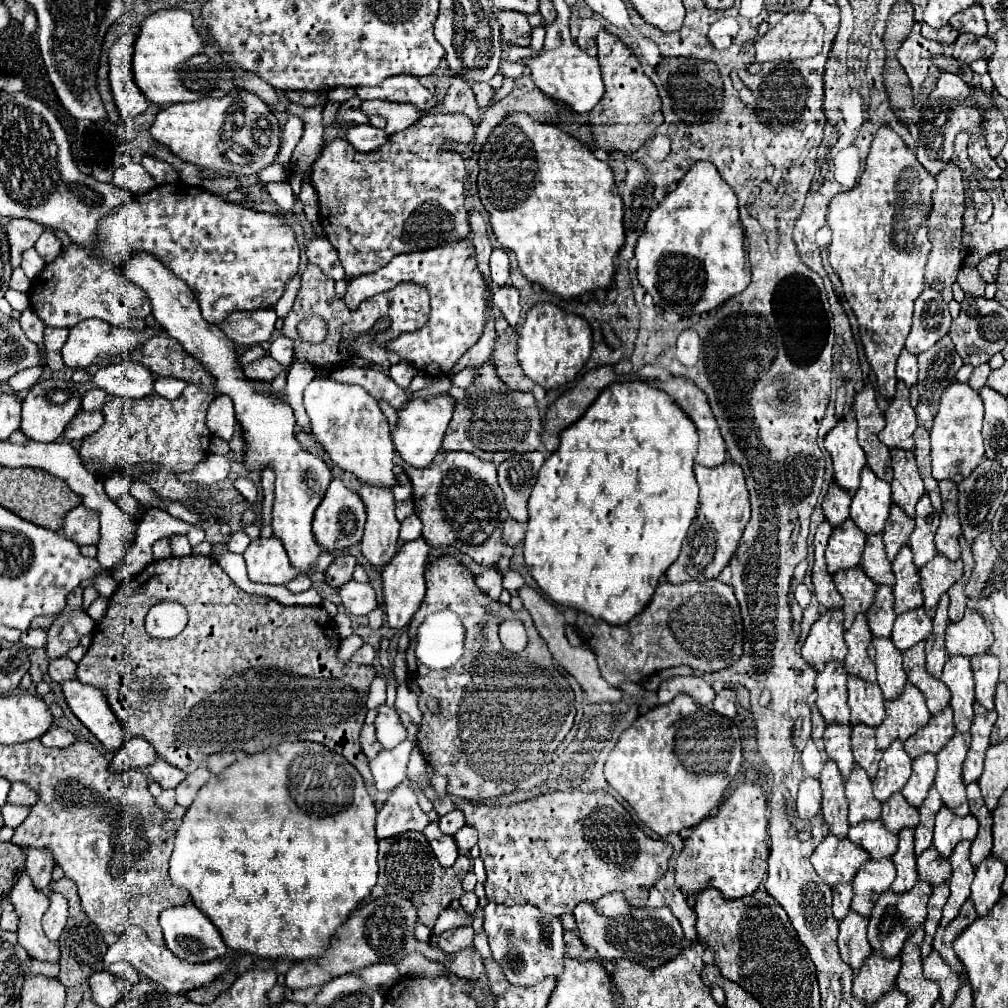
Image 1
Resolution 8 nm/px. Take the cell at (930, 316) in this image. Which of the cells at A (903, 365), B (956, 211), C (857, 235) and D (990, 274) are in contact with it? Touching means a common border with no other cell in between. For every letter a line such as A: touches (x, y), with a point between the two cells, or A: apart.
A: touches (910, 351)
B: touches (933, 287)
C: touches (912, 316)
D: apart

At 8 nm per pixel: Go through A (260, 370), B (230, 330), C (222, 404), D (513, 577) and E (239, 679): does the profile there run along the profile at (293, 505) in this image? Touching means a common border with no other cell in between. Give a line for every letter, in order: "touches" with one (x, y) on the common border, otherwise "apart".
A: touches (243, 373)
B: touches (228, 337)
C: touches (232, 403)
D: apart
E: apart

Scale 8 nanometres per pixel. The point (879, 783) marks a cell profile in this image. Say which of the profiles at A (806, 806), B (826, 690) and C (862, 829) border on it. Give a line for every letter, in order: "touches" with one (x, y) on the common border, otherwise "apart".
A: apart
B: apart
C: apart

